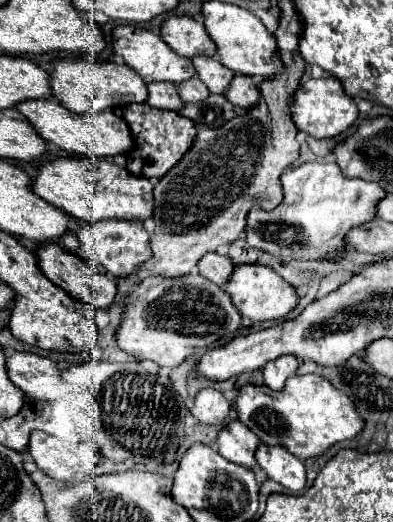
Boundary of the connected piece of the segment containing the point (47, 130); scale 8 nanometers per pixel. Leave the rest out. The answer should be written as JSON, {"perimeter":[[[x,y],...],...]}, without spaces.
{"perimeter":[[[36,99],[36,101],[22,101],[16,105],[16,109],[34,125],[38,135],[50,143],[56,143],[58,147],[66,149],[68,153],[86,155],[86,157],[116,157],[126,155],[134,149],[134,137],[128,129],[126,121],[120,119],[114,113],[86,113],[76,115],[68,111],[64,105],[60,105],[54,99]]]}

